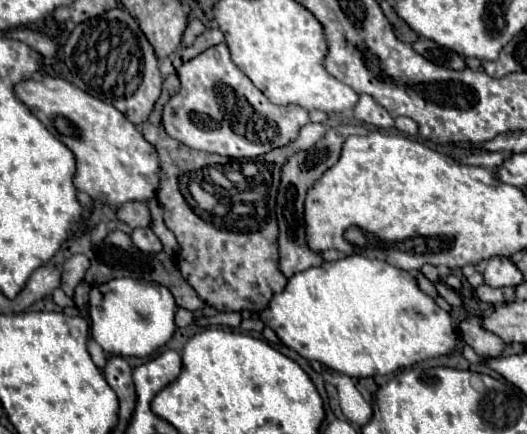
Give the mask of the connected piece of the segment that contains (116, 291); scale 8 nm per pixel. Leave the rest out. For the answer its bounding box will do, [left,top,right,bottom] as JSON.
[89,277,175,357]

